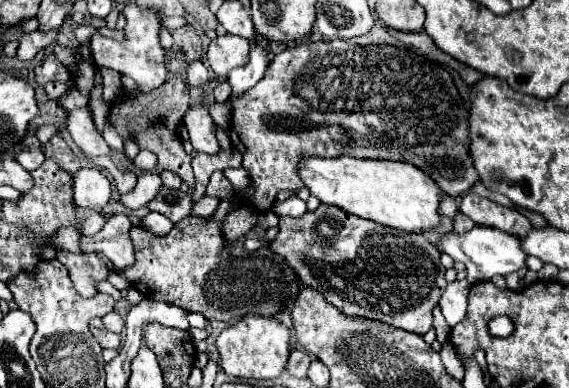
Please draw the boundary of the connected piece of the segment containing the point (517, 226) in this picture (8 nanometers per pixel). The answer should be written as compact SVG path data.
M473 192L463 196L459 210L479 226L491 226L519 238L523 238L531 230L531 222L525 216L521 216L517 210L499 206L497 202L489 198L481 198Z

